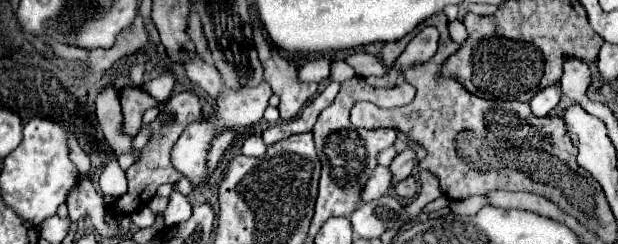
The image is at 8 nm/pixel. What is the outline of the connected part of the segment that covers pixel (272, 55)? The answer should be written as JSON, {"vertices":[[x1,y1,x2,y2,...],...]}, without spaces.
{"vertices":[[254,29,254,43,264,67,264,81,272,87,272,91,280,97,280,119,288,121,298,115,298,111,306,105,306,101,316,93,316,83,300,83,296,79,294,65,282,57,280,49,272,47,262,29]]}

